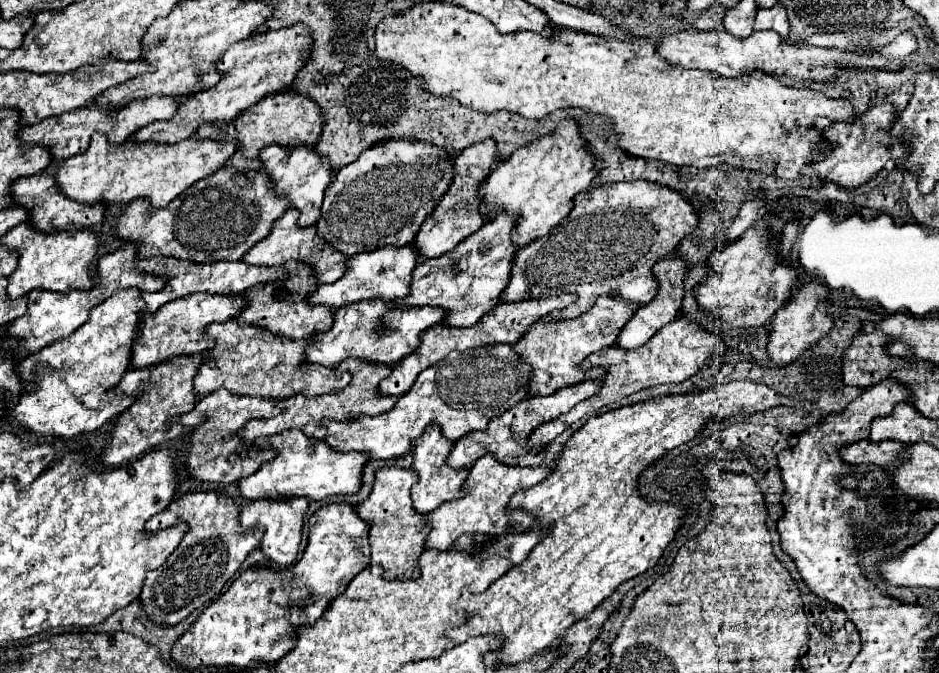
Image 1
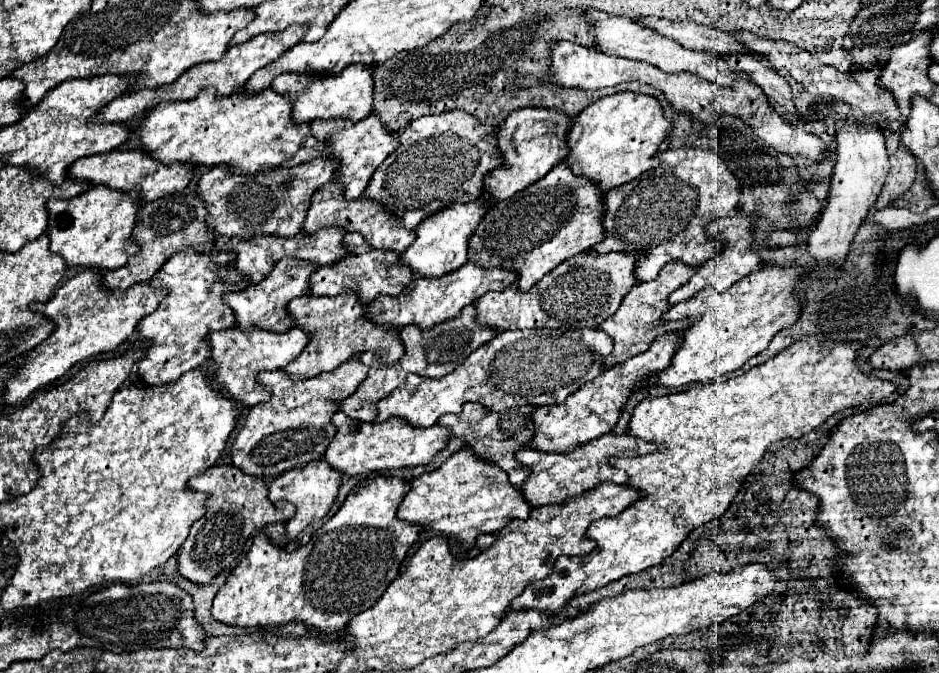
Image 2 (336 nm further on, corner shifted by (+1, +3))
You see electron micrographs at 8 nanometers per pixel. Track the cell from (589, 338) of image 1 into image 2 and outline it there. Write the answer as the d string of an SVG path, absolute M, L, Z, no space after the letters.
M668 262L654 280L642 282L626 294L626 298L622 300L622 306L618 308L618 312L612 318L608 318L606 322L600 324L600 330L604 330L614 340L612 354L604 358L604 364L608 368L616 366L616 364L622 364L624 360L628 360L636 354L642 354L654 342L656 336L662 336L666 332L686 330L686 326L690 326L690 318L676 320L676 322L666 322L666 320L662 320L662 314L666 314L672 308L670 302L668 302L668 296L674 290L678 290L680 286L684 286L684 282L688 278L692 278L696 272L698 272L698 268L686 266L684 262Z

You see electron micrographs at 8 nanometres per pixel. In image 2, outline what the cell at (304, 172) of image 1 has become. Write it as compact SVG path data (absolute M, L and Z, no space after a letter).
M370 114L368 118L360 122L350 120L314 120L312 122L312 134L320 140L330 142L330 156L340 160L338 178L344 182L346 198L356 200L366 190L366 182L370 182L374 170L398 148L396 132L390 132L384 128L380 118L376 114Z

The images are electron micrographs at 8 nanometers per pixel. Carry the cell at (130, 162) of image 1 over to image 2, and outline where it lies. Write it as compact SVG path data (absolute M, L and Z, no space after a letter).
M214 88L202 90L192 100L178 102L160 102L154 106L144 124L138 128L142 148L156 160L170 162L192 162L204 166L226 164L234 174L254 174L256 170L266 168L294 168L304 162L324 158L318 138L310 138L310 124L296 124L292 120L292 102L288 94L278 94L272 88L262 90L260 94L230 94L218 96Z

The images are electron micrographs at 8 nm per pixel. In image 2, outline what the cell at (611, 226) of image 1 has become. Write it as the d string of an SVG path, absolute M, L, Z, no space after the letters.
M676 148L660 154L662 162L658 168L606 192L606 238L594 246L600 254L610 250L646 250L648 254L636 264L638 282L654 280L670 260L700 266L714 258L724 244L720 238L706 236L706 226L722 216L734 214L742 192L742 180L728 170L714 150Z

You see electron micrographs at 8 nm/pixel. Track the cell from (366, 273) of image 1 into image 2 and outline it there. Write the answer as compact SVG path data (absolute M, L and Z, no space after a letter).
M474 200L474 202L468 202L468 204L446 206L438 214L432 214L430 218L424 218L424 222L414 230L416 240L402 254L400 264L412 268L416 272L416 276L430 276L430 278L438 278L438 276L444 276L452 270L458 270L468 260L470 236L474 234L476 226L480 224L480 220L488 212L488 208L490 206L482 206L482 202Z

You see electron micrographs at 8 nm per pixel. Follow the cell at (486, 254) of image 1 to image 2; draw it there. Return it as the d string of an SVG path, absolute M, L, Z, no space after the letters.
M566 162L554 166L544 178L490 208L470 238L468 260L484 268L518 272L516 284L528 292L546 272L560 262L596 246L604 238L604 194L598 194L586 178L578 178Z

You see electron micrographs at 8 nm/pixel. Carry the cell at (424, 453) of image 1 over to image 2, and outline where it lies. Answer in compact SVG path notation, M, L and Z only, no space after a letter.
M468 402L466 406L462 406L460 414L446 414L438 420L438 424L450 428L454 436L464 438L468 442L468 446L474 448L474 452L480 458L498 464L510 476L512 486L522 486L530 474L530 468L522 466L514 458L514 454L518 452L518 448L526 446L526 442L530 438L534 438L534 422L532 422L534 410L536 410L534 406L520 406L520 408L510 408L510 410L504 410L498 414L494 410L486 410L478 402Z

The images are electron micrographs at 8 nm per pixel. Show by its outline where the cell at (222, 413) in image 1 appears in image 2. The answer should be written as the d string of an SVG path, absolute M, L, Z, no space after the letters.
M354 356L332 372L304 380L294 380L282 370L258 374L258 382L272 386L272 398L268 404L250 408L250 414L232 446L232 464L246 474L268 478L280 476L290 468L306 466L312 460L320 460L336 434L332 414L338 412L340 404L364 382L368 370L370 368Z

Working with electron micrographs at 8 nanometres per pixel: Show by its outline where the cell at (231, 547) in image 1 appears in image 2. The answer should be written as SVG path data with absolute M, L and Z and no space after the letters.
M210 466L202 474L190 478L188 486L192 490L204 490L208 492L206 500L206 514L194 522L186 542L180 548L178 554L178 568L184 578L196 582L196 584L208 584L212 582L222 570L228 570L236 558L240 558L246 540L252 536L252 530L278 522L288 520L294 516L294 504L292 502L276 502L276 506L266 498L268 486L264 478L248 476L246 472L240 472L236 466Z

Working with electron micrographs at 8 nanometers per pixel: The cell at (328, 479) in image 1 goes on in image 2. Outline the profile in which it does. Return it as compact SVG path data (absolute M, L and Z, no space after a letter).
M344 412L334 414L334 424L338 428L332 444L326 450L324 460L334 466L334 470L340 470L344 474L366 474L376 470L392 470L392 468L406 468L406 466L424 466L432 462L432 458L446 448L450 440L450 430L446 430L440 424L434 424L430 428L414 430L408 422L402 422L402 418L388 418L386 422L360 422L352 420Z

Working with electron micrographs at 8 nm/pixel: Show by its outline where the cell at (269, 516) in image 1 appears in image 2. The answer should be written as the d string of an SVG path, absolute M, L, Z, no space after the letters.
M318 460L318 462L306 464L304 468L292 468L270 482L270 500L272 502L288 500L288 502L296 504L296 514L286 522L286 532L290 538L296 538L308 524L322 520L330 512L330 508L338 496L338 490L342 486L342 476L344 474L338 474L338 470L334 470L330 464Z

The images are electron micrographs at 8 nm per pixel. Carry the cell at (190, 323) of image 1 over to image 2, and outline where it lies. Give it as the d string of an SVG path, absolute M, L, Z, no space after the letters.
M284 258L280 260L274 270L258 284L250 284L242 292L230 292L224 294L224 302L234 310L236 314L236 326L242 330L250 328L264 328L272 332L288 332L296 328L294 316L288 312L288 302L296 296L310 294L310 274L314 274L316 266L312 262L302 262L298 258Z

